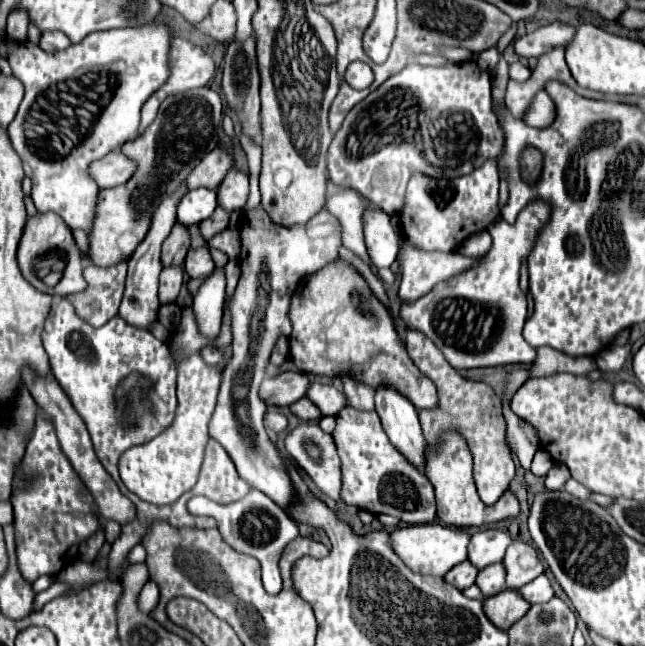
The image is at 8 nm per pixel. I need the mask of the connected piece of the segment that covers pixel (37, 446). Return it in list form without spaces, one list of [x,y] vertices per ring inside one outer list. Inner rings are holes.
[[[36,416],[36,426],[22,458],[22,470],[32,480],[26,490],[12,492],[16,552],[24,578],[34,582],[38,576],[58,574],[64,566],[74,562],[80,542],[94,534],[100,520],[92,510],[90,492],[58,446],[52,422],[42,416]]]

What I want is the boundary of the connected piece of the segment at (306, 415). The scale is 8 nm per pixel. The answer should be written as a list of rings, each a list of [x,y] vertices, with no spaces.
[[[300,398],[298,402],[290,404],[288,408],[290,408],[290,412],[292,412],[294,416],[298,416],[300,420],[306,420],[306,422],[310,422],[310,420],[318,420],[318,418],[322,416],[320,410],[318,410],[312,402],[308,402],[306,398]]]

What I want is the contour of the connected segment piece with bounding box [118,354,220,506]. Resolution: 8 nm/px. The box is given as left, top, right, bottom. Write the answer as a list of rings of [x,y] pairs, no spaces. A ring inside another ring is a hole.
[[[200,354],[190,356],[186,362],[176,362],[178,366],[178,410],[176,410],[176,418],[174,424],[166,430],[166,434],[160,434],[158,438],[150,440],[148,444],[140,444],[140,446],[132,446],[128,448],[118,462],[120,468],[120,478],[126,484],[126,488],[134,494],[138,494],[142,500],[152,502],[156,506],[164,506],[164,504],[172,504],[176,502],[182,494],[186,494],[188,490],[192,490],[192,486],[198,480],[198,472],[202,466],[202,456],[204,456],[204,446],[208,442],[208,418],[212,416],[212,410],[216,406],[216,390],[220,386],[220,370],[216,370],[214,366],[208,366]]]

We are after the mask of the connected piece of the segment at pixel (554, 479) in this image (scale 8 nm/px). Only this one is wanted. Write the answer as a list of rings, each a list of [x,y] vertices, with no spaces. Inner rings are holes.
[[[554,464],[546,476],[546,490],[562,490],[568,478],[570,478],[568,468],[564,464]]]

